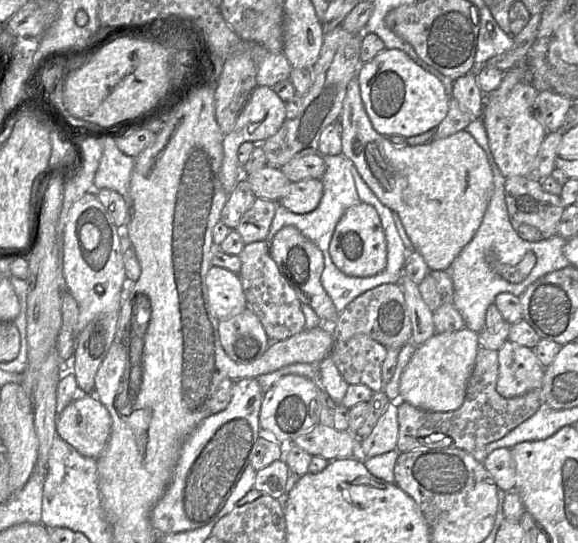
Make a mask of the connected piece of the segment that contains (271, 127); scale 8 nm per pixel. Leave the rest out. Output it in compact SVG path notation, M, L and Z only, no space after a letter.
M257 86L239 113L233 130L223 140L223 160L219 178L227 194L231 193L242 176L242 166L238 162L237 153L244 142L261 144L275 135L286 120L286 103L273 91L272 87Z

